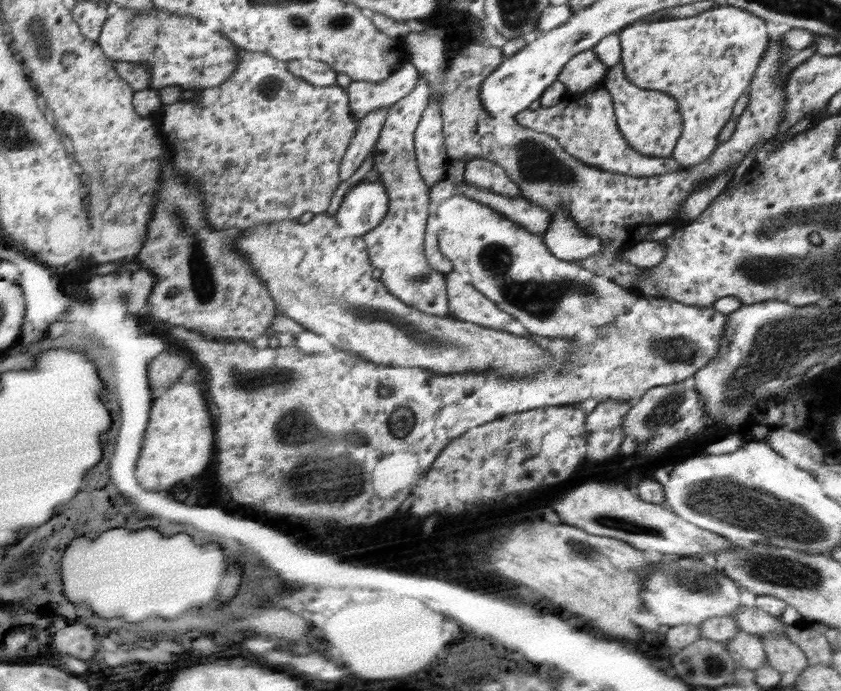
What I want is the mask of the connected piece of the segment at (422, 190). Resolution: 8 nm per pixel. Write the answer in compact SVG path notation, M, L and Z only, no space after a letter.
M422 79L408 96L387 108L387 117L373 146L373 168L381 166L381 182L389 198L389 207L381 224L369 230L364 241L370 263L382 270L380 280L395 296L425 314L448 318L451 314L446 275L434 270L425 257L425 230L434 206L429 198L430 186L422 178L417 162L416 130L420 128L421 116L428 104L429 86Z

